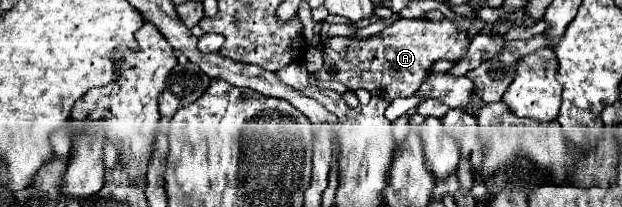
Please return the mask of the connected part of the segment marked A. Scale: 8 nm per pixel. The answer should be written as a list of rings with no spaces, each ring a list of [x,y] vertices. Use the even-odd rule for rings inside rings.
[[[447,17],[441,21],[397,19],[371,39],[329,39],[323,47],[325,65],[315,73],[315,77],[321,81],[339,81],[349,89],[367,89],[371,95],[383,95],[383,99],[409,97],[419,89],[419,83],[427,77],[427,71],[435,61],[459,61],[467,53],[469,45],[471,37],[467,29],[461,29]]]

